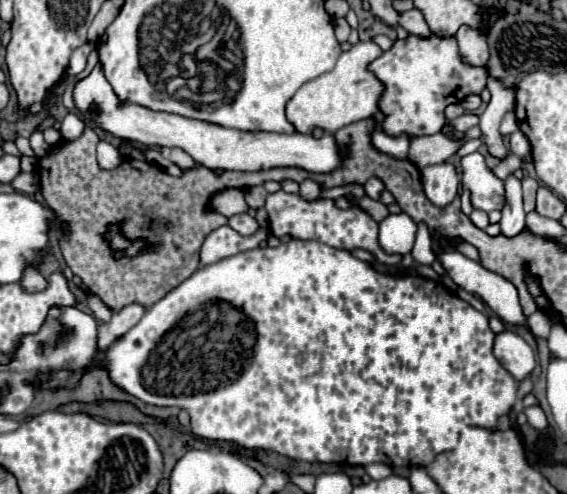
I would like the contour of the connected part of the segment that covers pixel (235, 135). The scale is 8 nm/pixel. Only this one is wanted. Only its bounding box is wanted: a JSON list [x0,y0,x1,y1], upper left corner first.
[72,63,342,173]

